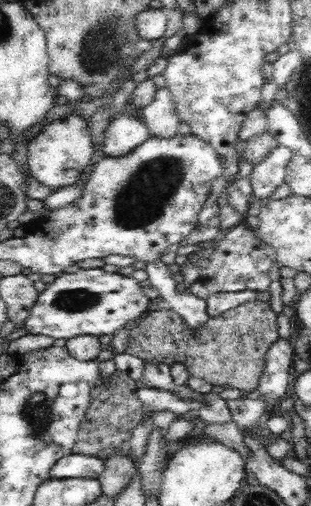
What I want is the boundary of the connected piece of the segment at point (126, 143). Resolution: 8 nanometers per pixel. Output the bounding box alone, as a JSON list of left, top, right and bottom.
[103,114,150,157]

